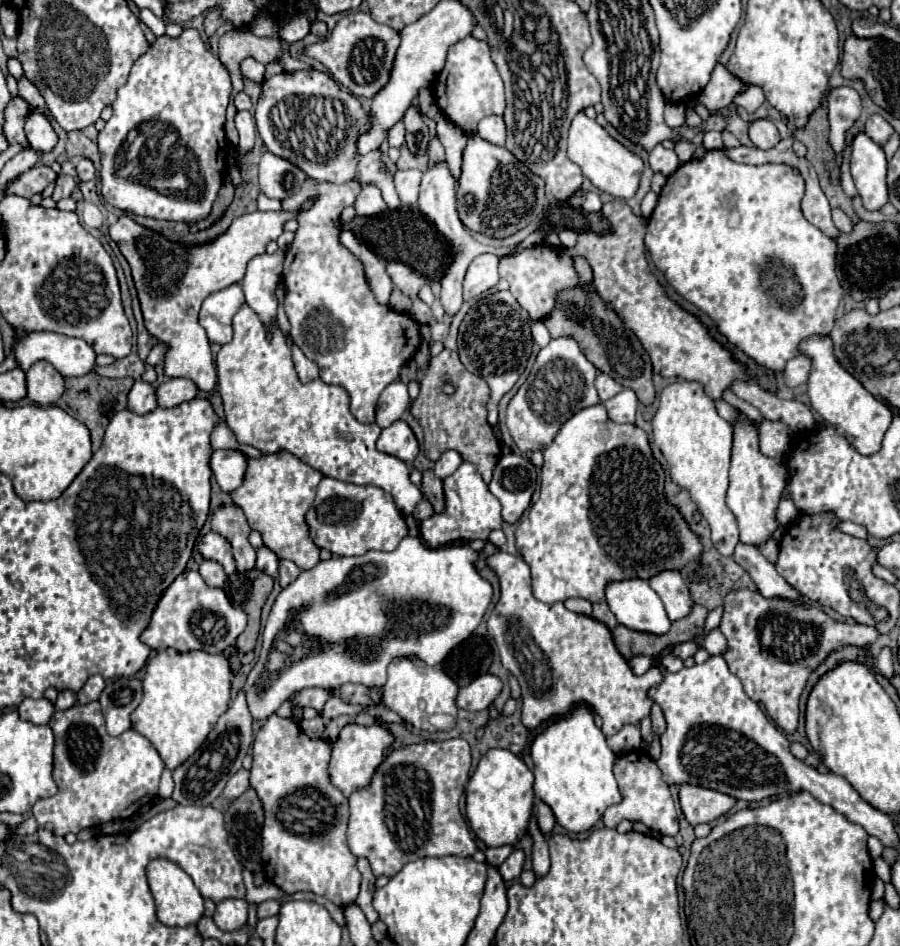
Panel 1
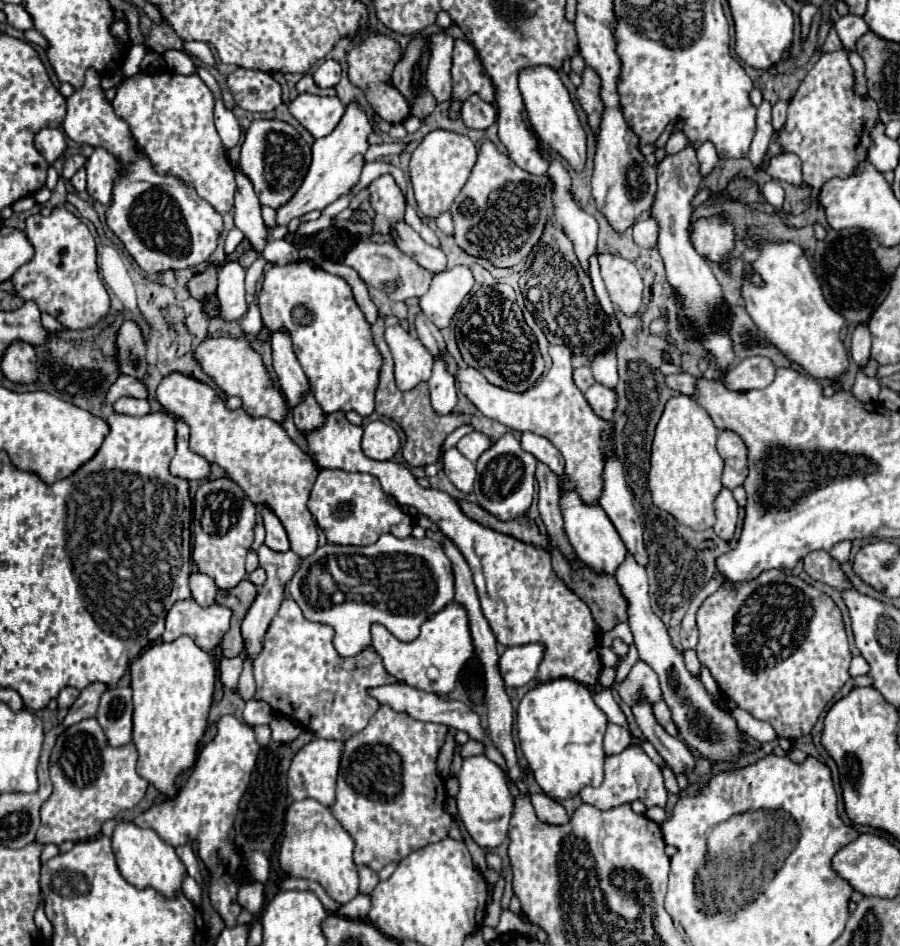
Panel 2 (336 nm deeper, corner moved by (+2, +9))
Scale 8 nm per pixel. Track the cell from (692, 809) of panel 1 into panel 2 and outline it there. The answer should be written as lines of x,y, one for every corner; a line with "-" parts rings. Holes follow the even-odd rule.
640,699
632,705
632,713
642,735
658,749
658,753
664,757
664,761
670,765
674,773
686,773
690,767
694,767
694,755
688,751
688,747
680,739
668,735
658,725
652,713
652,703

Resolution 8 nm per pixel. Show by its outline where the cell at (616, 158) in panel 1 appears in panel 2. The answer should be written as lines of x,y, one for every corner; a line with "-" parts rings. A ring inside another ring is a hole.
536,65
530,69
518,71
518,89
524,99
524,107
528,113
528,119
532,123
532,129
536,135
558,155
562,155
576,171
584,169
586,163
586,133
580,127
576,109
572,105
572,99
562,85
558,73
550,69
548,65

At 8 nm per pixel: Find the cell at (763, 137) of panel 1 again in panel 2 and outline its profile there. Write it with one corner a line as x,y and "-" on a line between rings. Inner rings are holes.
780,153
778,157
772,157
768,165
768,173
778,181
786,181
794,187
804,187
800,159
794,153

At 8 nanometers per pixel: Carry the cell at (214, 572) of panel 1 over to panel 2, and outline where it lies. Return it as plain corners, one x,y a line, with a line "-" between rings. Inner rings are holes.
194,571
190,575
190,589
192,589
192,599
200,607
210,607
214,603
214,595
216,595
218,587
214,585
214,581
208,575

